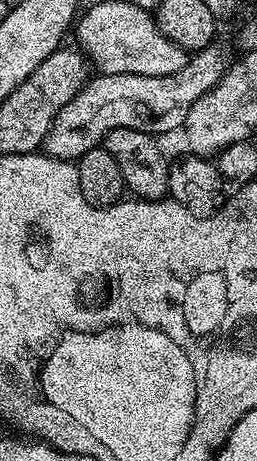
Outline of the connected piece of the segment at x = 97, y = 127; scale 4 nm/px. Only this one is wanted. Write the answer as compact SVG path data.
M212 44L211 46L205 47L197 53L192 53L185 66L183 66L181 70L177 70L176 74L159 76L135 74L109 74L108 76L104 76L102 74L92 75L88 81L88 84L82 88L81 91L79 91L79 93L76 94L65 107L63 107L61 114L57 114L57 118L51 127L51 132L43 140L42 151L46 152L48 156L52 156L58 160L69 160L75 162L78 161L80 156L84 156L89 150L100 147L103 140L109 134L109 130L117 130L118 128L141 130L143 133L149 133L154 136L162 136L161 134L167 134L173 130L178 131L182 127L183 122L186 120L187 112L189 112L189 108L191 108L192 104L197 102L201 96L209 92L219 83L230 64L230 58L228 59L225 55L219 54L218 45Z

